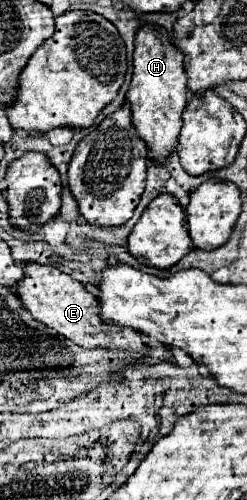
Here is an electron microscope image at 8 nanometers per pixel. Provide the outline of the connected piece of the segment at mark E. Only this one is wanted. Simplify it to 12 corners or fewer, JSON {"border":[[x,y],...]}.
{"border":[[60,269],[16,285],[34,319],[86,349],[148,355],[136,329],[106,325],[96,297]]}

